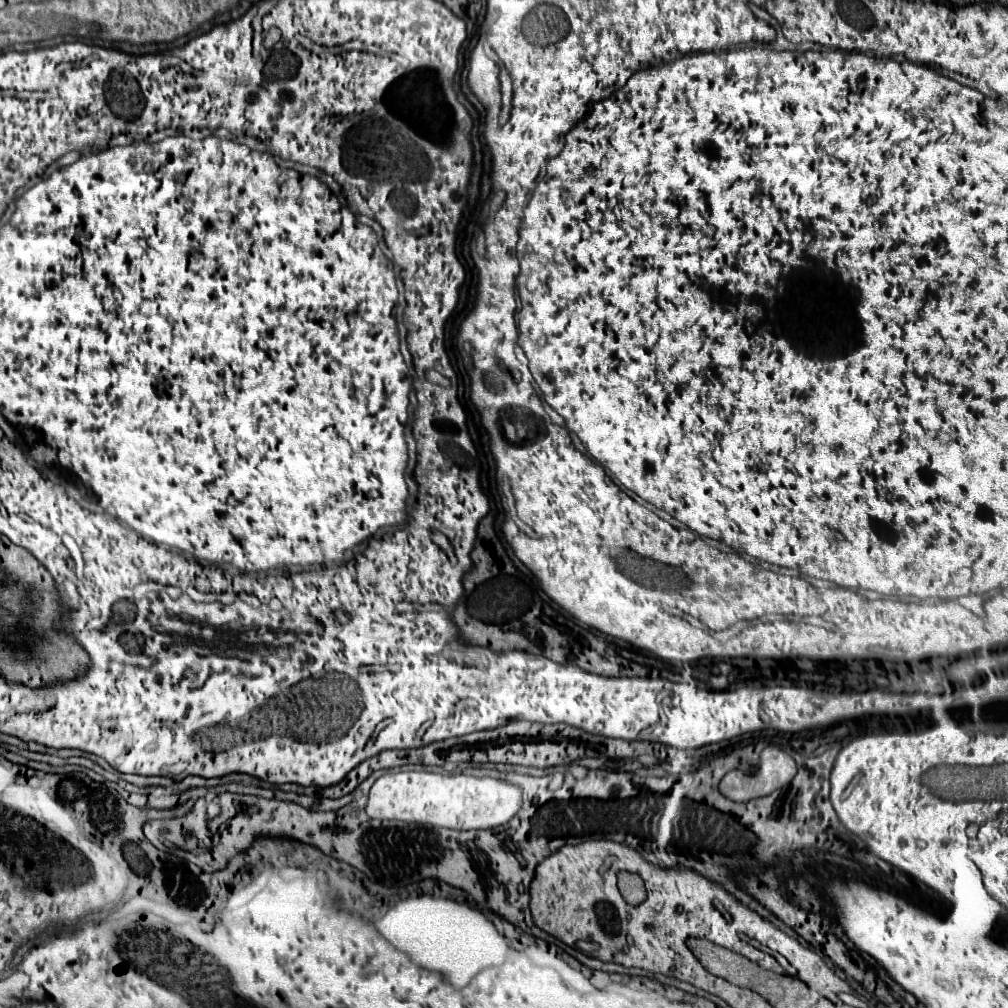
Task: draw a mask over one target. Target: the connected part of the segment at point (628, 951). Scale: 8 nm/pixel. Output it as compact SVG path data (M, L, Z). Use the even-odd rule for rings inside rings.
M588 841L566 845L536 867L536 877L530 883L530 911L542 931L588 957L662 973L700 989L704 969L694 961L686 939L706 937L730 949L742 945L736 931L712 907L714 895L716 887L694 871L662 871L626 845ZM620 871L632 871L644 879L648 899L642 905L632 907L622 899L616 887Z

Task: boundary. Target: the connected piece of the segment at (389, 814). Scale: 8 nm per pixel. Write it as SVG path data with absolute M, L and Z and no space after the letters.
M406 771L406 773L392 773L382 775L370 789L366 813L372 819L398 819L408 823L426 823L434 827L448 827L448 829L492 829L498 825L508 823L516 811L520 811L520 787L498 781L498 779L478 779L470 775L440 775L428 771Z

